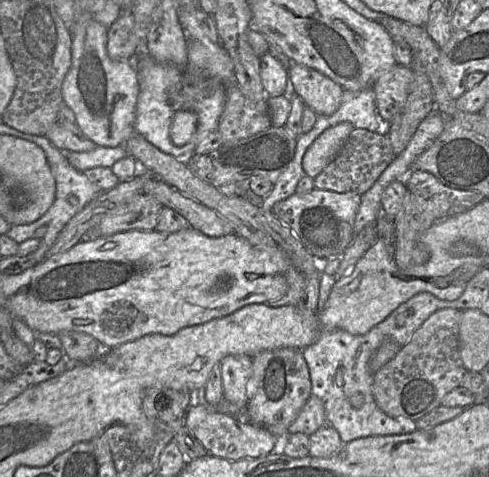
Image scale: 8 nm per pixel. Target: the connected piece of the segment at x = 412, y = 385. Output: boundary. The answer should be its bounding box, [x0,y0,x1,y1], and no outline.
[373,308,467,421]

